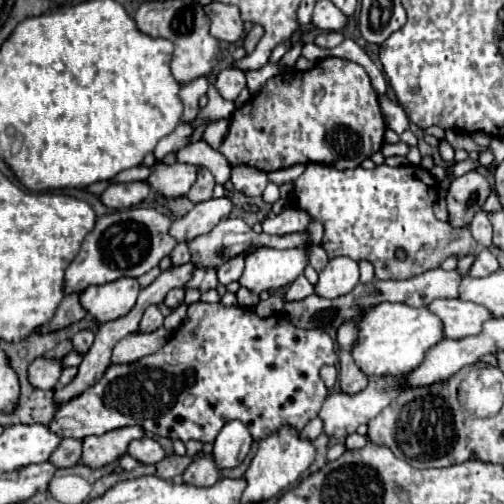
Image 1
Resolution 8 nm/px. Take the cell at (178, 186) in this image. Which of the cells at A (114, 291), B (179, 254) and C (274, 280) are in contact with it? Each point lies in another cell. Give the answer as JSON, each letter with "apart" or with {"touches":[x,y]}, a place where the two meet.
{"A":"apart","B":"apart","C":"apart"}

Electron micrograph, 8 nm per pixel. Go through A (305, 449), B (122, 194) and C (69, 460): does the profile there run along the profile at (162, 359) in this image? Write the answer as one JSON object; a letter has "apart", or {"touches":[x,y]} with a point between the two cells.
{"A":{"touches":[278,428]},"B":"apart","C":{"touches":[74,438]}}

